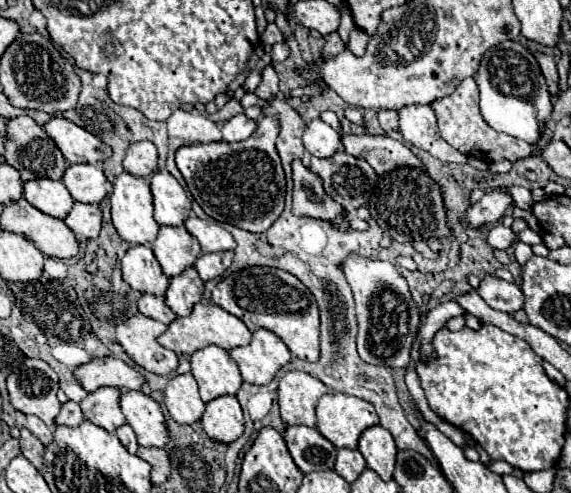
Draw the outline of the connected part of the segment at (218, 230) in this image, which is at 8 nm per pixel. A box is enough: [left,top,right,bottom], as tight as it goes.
[185,216,235,252]

